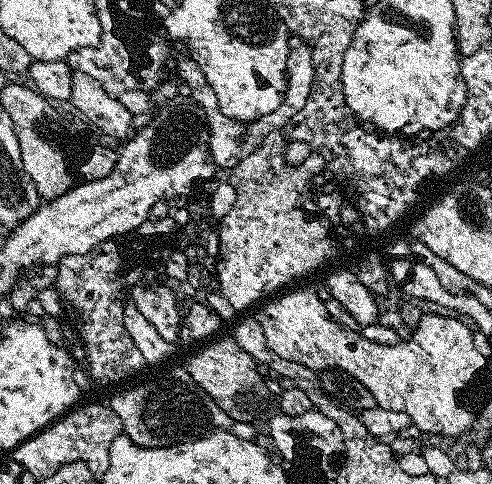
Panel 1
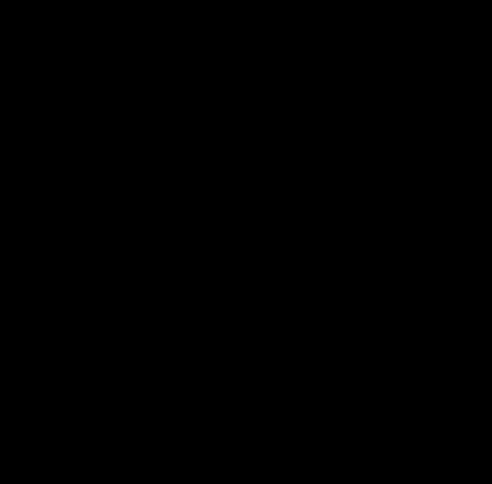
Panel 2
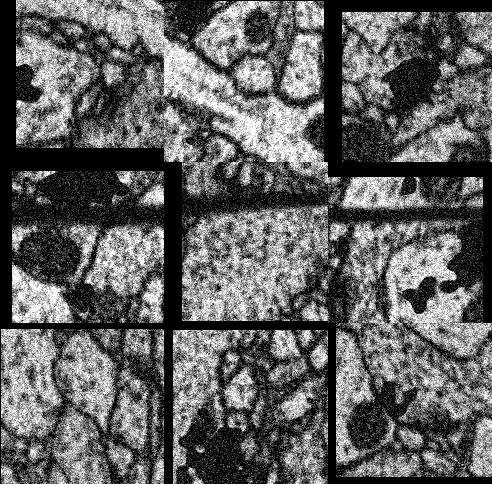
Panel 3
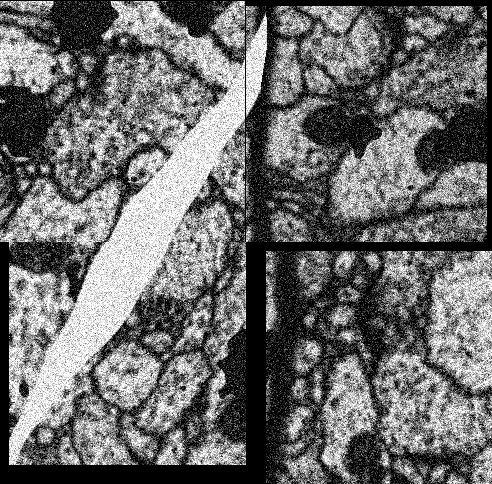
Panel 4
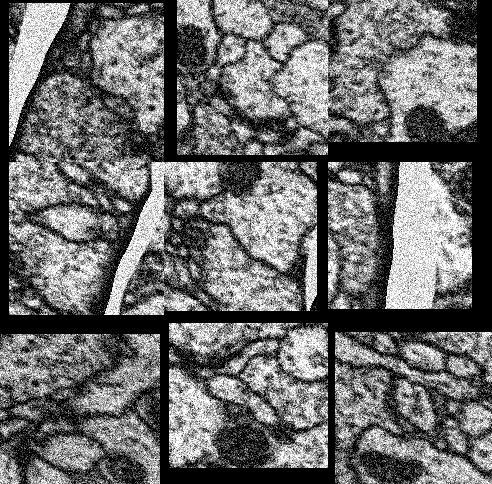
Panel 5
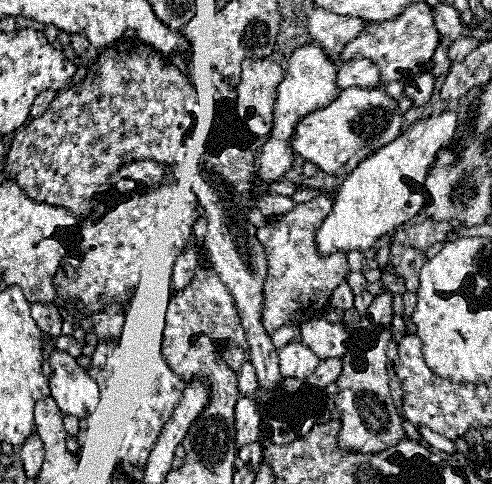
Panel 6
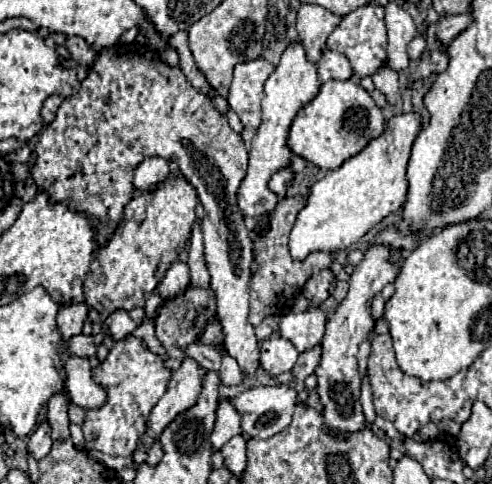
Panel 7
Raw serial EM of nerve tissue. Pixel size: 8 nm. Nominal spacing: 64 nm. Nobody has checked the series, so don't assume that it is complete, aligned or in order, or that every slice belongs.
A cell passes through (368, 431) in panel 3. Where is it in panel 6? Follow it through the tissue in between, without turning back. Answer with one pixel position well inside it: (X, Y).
(372, 424)

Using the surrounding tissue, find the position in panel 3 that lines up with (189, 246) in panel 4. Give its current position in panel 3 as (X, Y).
(133, 235)

